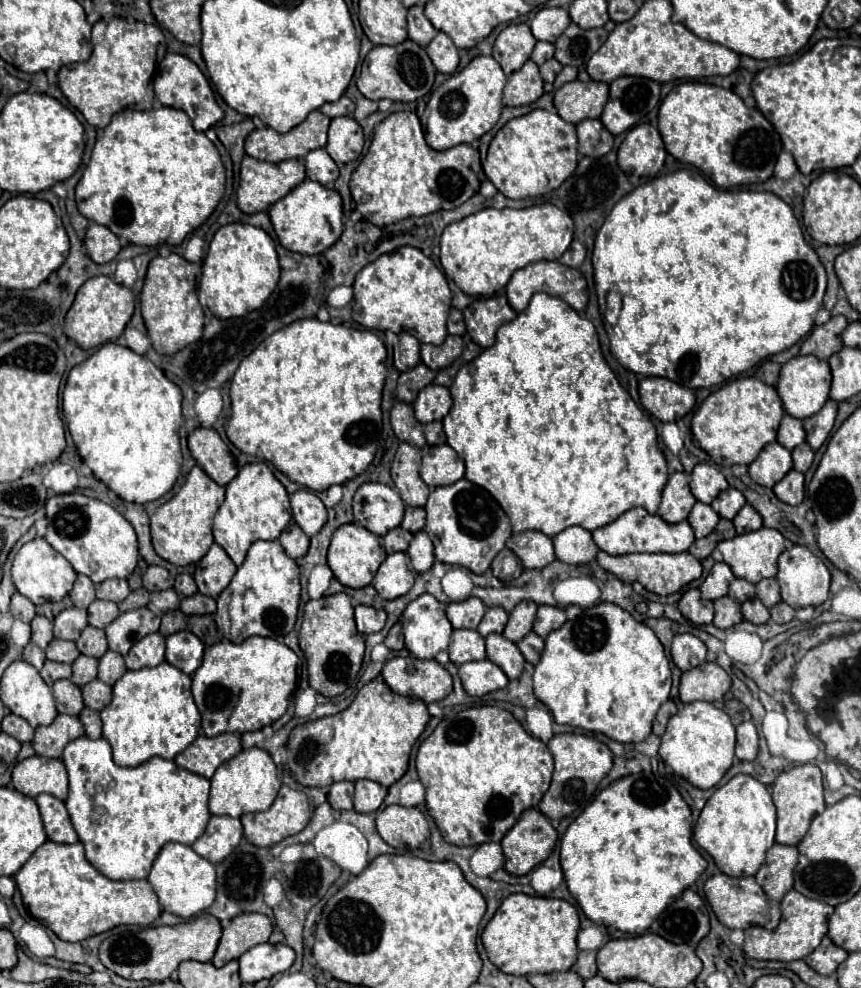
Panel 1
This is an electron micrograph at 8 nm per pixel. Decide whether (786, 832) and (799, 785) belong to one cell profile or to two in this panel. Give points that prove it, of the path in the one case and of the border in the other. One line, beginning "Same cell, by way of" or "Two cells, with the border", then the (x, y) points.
Same cell, by way of (790, 832)

